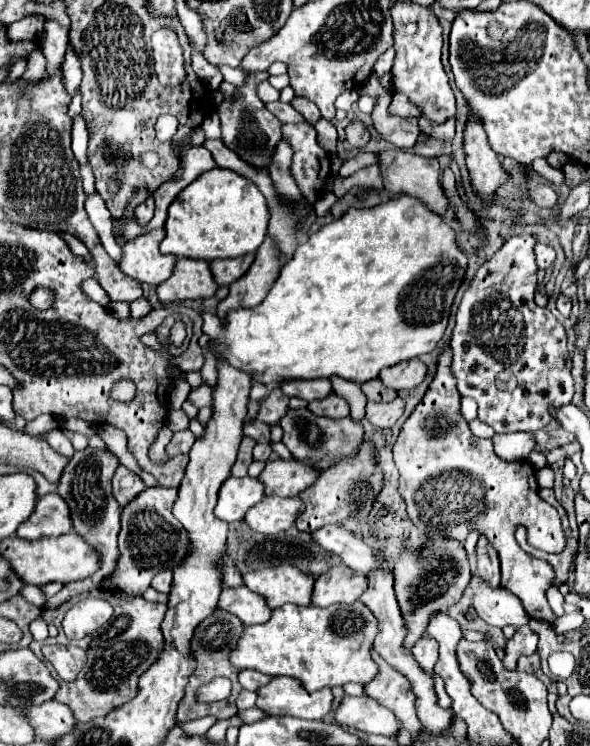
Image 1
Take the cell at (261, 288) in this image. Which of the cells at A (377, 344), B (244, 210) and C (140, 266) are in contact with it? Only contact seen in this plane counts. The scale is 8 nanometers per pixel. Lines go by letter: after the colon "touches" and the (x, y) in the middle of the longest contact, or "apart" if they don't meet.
A: touches (250, 307)
B: touches (260, 245)
C: apart

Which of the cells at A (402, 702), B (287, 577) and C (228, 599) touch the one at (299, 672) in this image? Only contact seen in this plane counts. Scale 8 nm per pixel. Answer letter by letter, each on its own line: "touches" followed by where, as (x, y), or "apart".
A: touches (377, 667)
B: touches (291, 603)
C: touches (261, 623)

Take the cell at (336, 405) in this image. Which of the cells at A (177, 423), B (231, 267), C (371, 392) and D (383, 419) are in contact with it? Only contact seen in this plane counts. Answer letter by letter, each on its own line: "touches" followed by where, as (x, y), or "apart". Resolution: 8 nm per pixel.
A: apart
B: apart
C: apart
D: apart

